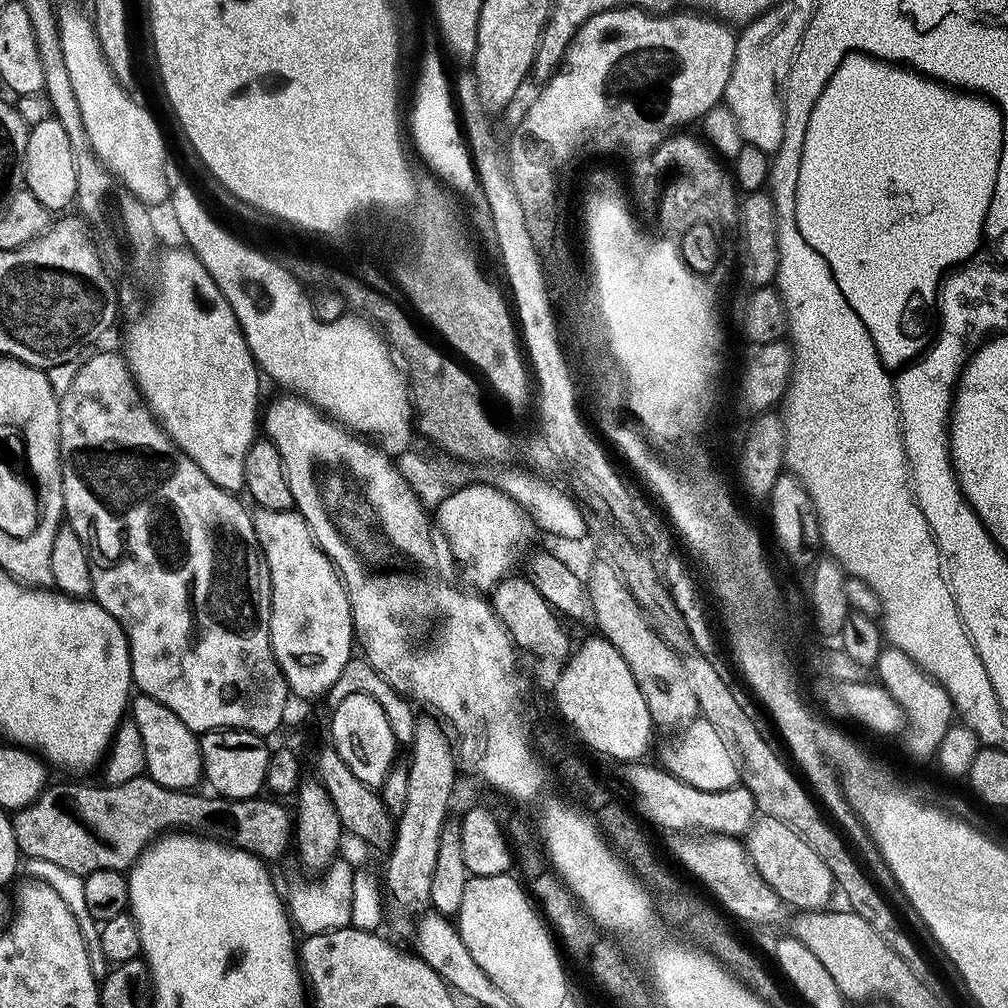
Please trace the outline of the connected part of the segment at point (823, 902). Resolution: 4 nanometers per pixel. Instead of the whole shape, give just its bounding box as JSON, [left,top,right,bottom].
[746,815,834,910]

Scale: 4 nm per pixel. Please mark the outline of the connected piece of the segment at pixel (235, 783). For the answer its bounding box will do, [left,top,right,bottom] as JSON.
[199,728,270,800]

